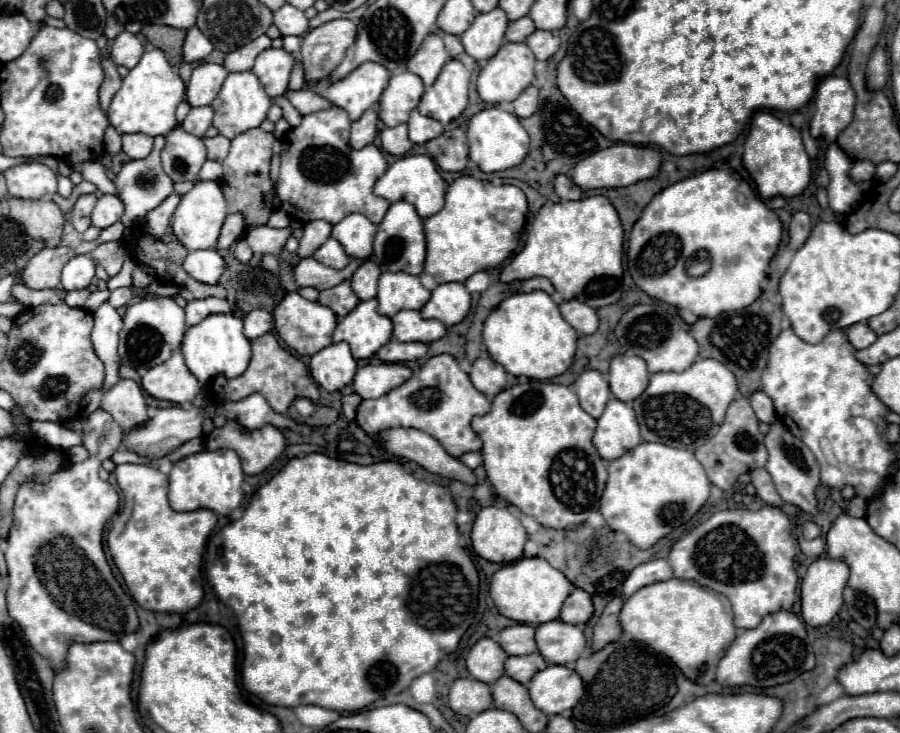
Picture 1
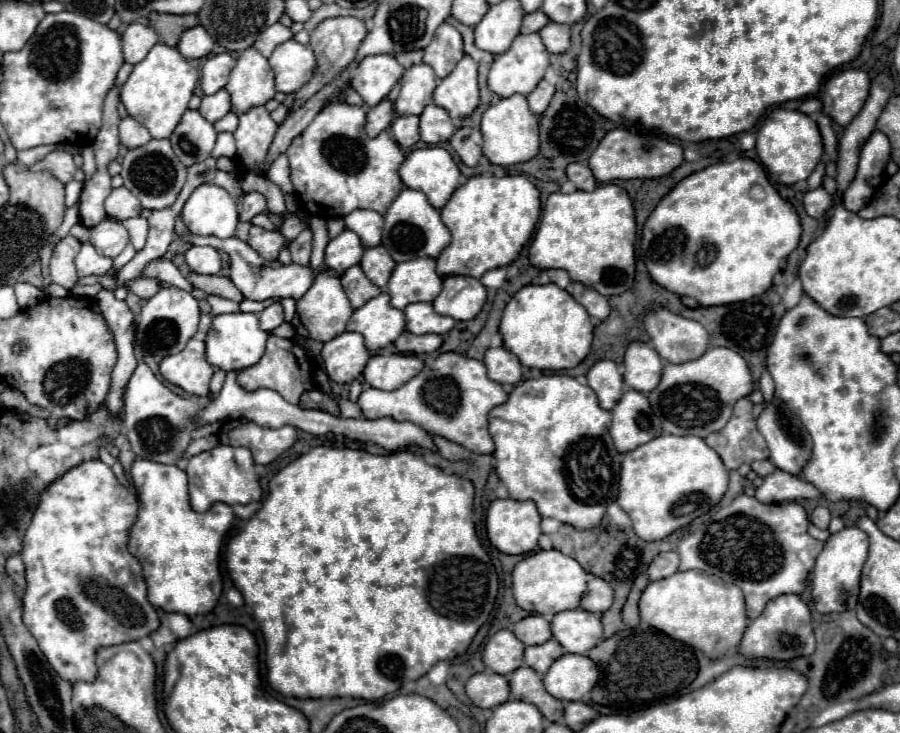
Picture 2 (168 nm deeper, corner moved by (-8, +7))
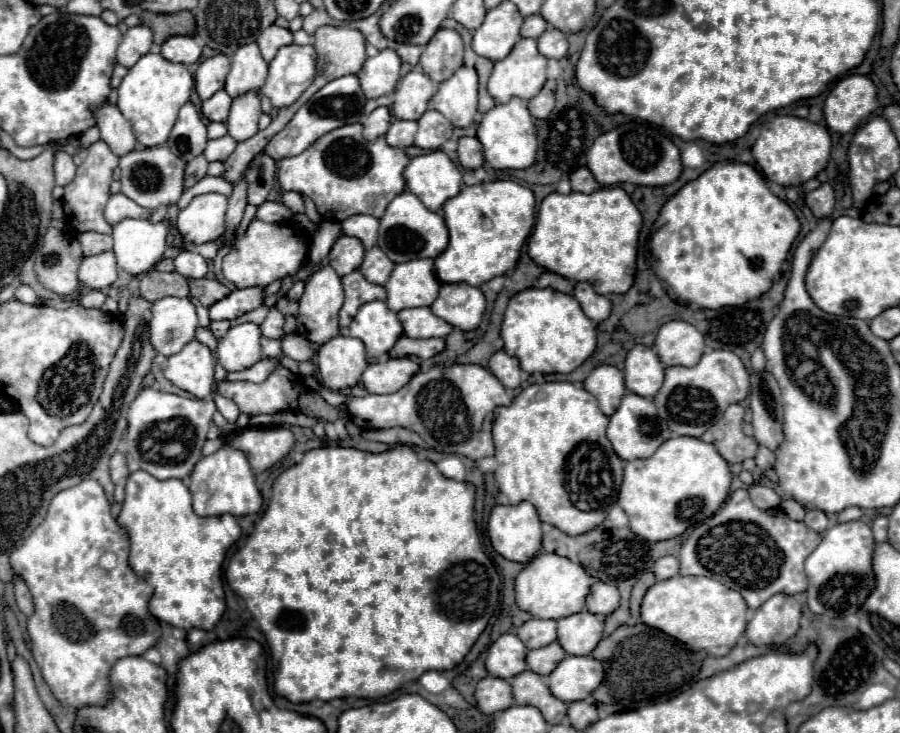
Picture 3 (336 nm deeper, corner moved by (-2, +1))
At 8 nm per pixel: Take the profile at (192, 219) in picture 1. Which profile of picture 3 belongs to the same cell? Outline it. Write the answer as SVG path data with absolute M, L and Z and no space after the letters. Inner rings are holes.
M223 194L195 196L177 214L177 230L193 244L205 244L225 232L227 198Z

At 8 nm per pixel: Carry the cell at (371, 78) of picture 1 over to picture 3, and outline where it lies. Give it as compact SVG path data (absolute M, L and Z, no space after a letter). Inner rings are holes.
M381 50L377 56L367 58L363 68L357 72L365 98L379 98L391 94L399 80L399 70L401 60L393 50Z

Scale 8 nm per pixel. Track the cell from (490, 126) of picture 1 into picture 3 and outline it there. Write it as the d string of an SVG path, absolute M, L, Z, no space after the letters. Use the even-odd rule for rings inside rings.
M511 98L507 104L497 104L495 108L491 108L477 128L477 138L483 144L483 156L491 168L495 170L529 168L535 162L537 136L533 116L527 110L527 100Z

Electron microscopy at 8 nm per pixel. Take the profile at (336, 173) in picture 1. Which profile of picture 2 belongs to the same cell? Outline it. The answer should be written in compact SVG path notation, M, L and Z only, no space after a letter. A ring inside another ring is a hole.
M331 104L323 108L313 124L297 136L289 150L291 182L299 196L299 206L309 216L321 216L325 220L333 216L347 216L357 208L375 210L385 214L393 198L403 190L403 182L397 174L405 160L399 144L381 132L377 138L365 134L365 108L349 104Z

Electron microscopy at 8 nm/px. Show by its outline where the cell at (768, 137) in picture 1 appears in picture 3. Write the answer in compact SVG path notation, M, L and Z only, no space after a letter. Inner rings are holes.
M777 116L767 124L769 134L759 134L751 148L757 168L769 182L779 186L801 186L809 178L815 178L827 166L831 152L831 136L825 126L813 124L797 116Z

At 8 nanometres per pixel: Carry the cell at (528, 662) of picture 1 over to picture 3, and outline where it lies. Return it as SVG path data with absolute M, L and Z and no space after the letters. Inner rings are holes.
M553 642L549 646L537 648L537 650L529 650L527 652L527 670L539 674L539 676L547 676L555 670L555 666L565 658L565 650Z

